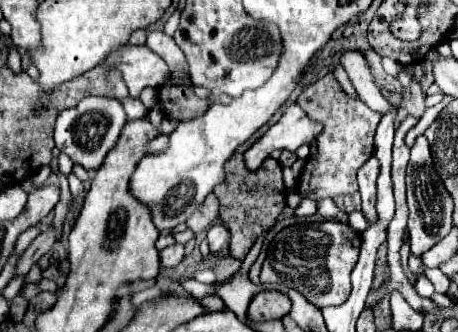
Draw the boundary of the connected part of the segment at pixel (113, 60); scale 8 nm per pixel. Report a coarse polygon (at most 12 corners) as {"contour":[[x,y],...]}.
{"contour":[[122,45],[100,67],[120,71],[138,97],[168,65],[146,45]]}

